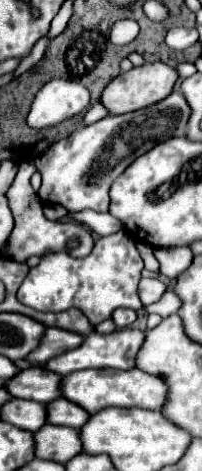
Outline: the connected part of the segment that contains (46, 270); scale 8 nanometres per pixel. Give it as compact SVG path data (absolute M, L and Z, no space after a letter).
M119 231L107 237L101 237L91 255L85 259L75 259L69 253L49 253L41 259L37 267L29 271L23 285L19 287L19 301L37 311L63 311L69 307L77 307L85 313L85 317L99 325L109 319L111 313L119 307L143 309L139 299L139 281L143 271L141 253L127 231Z

